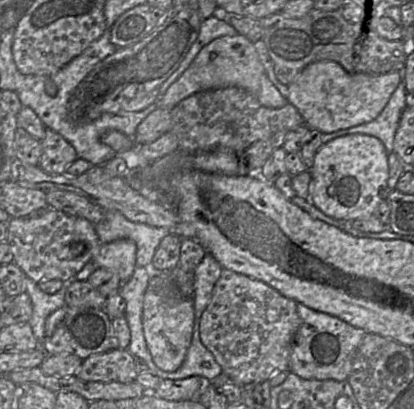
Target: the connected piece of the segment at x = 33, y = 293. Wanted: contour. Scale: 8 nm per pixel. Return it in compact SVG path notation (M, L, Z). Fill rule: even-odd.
M25 276L25 292L32 301L32 315L28 321L33 333L39 341L39 347L45 335L45 325L47 318L56 310L65 306L65 291L68 282L56 293L48 294L40 289L38 283Z

